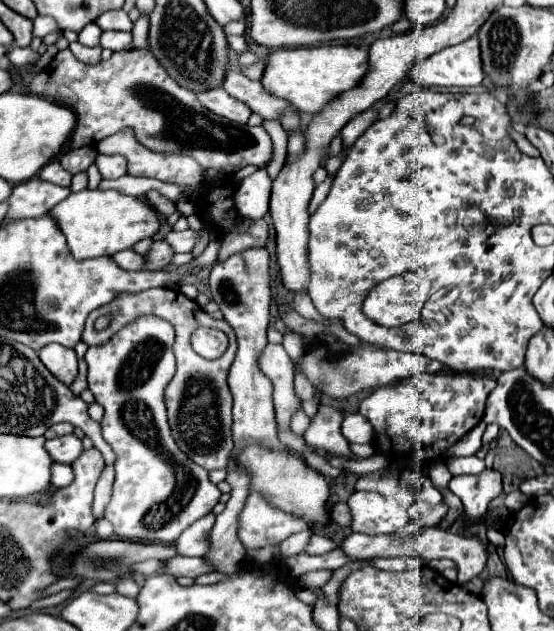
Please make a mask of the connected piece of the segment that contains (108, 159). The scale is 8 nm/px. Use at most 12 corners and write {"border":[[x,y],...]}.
{"border":[[98,155],[96,165],[102,179],[126,175],[122,155]]}

